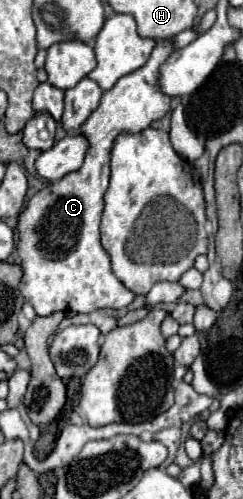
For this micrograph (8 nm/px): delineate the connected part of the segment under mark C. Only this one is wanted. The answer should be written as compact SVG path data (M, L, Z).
M158 42L148 62L122 76L104 92L100 106L80 126L80 134L88 140L84 164L76 170L44 186L32 196L18 216L18 258L22 266L20 292L38 316L52 312L94 312L100 308L124 308L134 294L112 274L110 256L100 244L100 218L104 210L104 192L110 176L110 150L114 138L122 132L142 132L154 120L170 110L170 98L158 90L158 68L172 52L172 42Z

